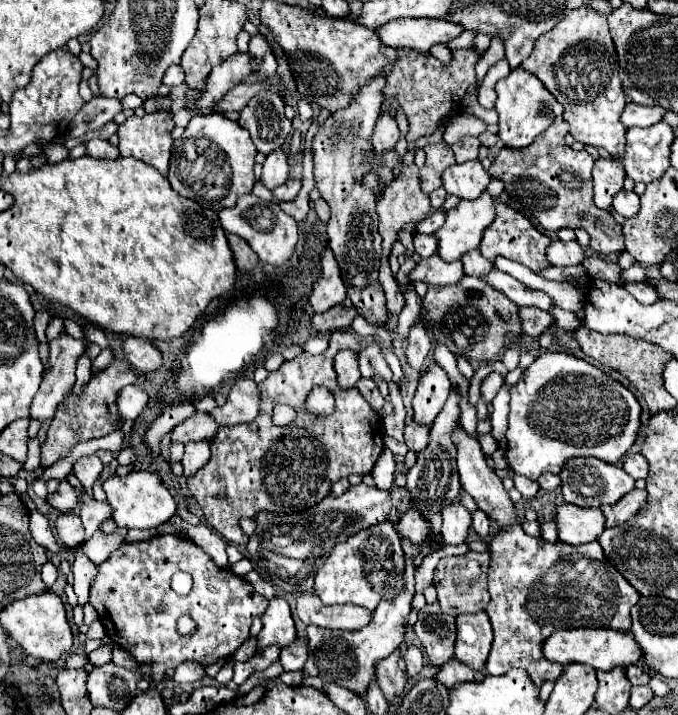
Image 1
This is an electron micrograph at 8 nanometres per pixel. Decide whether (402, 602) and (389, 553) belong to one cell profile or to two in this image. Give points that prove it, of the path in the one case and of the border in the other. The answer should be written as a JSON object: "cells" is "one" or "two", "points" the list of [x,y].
{"cells":"two","points":[[372,613],[383,600],[392,601],[398,593],[402,592],[404,585],[406,585],[404,579],[406,560],[402,549],[402,539]]}

